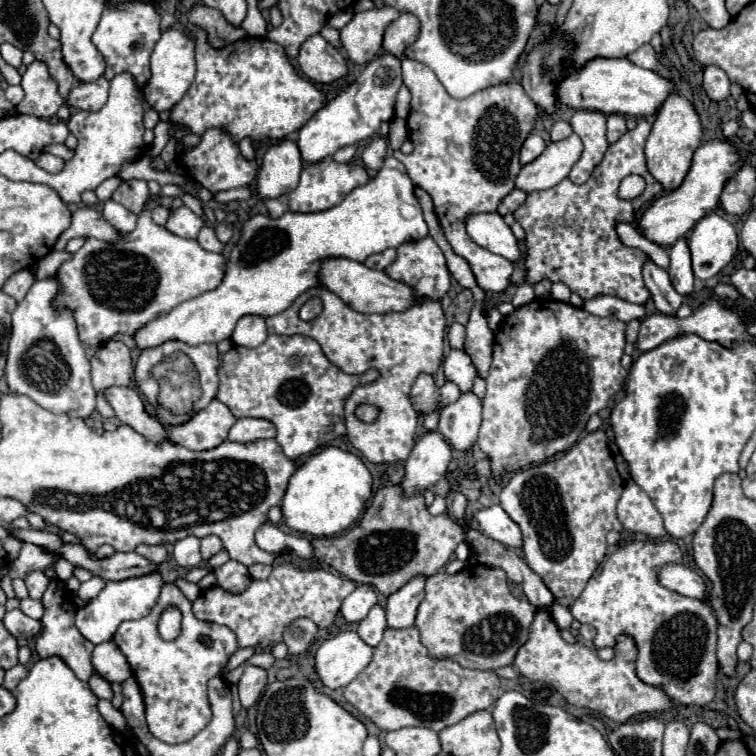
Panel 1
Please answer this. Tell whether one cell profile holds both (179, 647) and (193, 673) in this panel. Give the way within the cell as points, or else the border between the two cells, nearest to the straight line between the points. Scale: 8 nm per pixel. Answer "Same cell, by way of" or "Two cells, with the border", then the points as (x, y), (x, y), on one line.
Same cell, by way of (189, 649), (199, 669)

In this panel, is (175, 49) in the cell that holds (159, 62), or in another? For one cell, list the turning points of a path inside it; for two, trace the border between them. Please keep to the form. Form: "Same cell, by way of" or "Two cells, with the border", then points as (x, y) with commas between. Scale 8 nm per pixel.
Same cell, by way of (170, 60)

